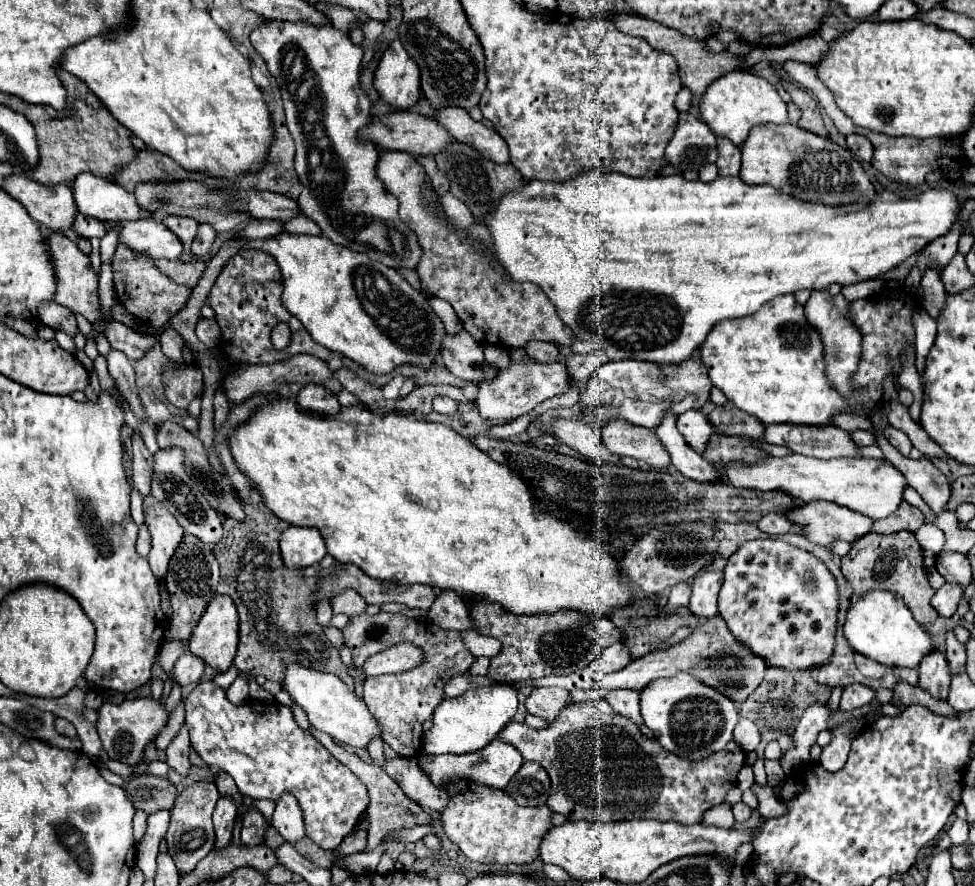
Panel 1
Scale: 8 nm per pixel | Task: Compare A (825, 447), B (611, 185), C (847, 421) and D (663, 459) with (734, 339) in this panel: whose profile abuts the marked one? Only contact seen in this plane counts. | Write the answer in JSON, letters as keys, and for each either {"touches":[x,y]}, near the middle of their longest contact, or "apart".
{"A":{"touches":[798,424]},"B":{"touches":[743,316]},"C":{"touches":[835,414]},"D":"apart"}

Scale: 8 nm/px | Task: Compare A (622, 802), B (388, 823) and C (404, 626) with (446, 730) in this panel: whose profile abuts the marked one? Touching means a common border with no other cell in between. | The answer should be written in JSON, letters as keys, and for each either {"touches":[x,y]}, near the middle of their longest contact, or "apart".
{"A":{"touches":[503,727]},"B":"apart","C":{"touches":[435,707]}}

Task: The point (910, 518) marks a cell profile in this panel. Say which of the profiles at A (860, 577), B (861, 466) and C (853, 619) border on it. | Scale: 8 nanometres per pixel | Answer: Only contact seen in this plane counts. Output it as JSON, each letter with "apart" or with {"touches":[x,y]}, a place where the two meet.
{"A":{"touches":[902,530]},"B":{"touches":[890,513]},"C":"apart"}

